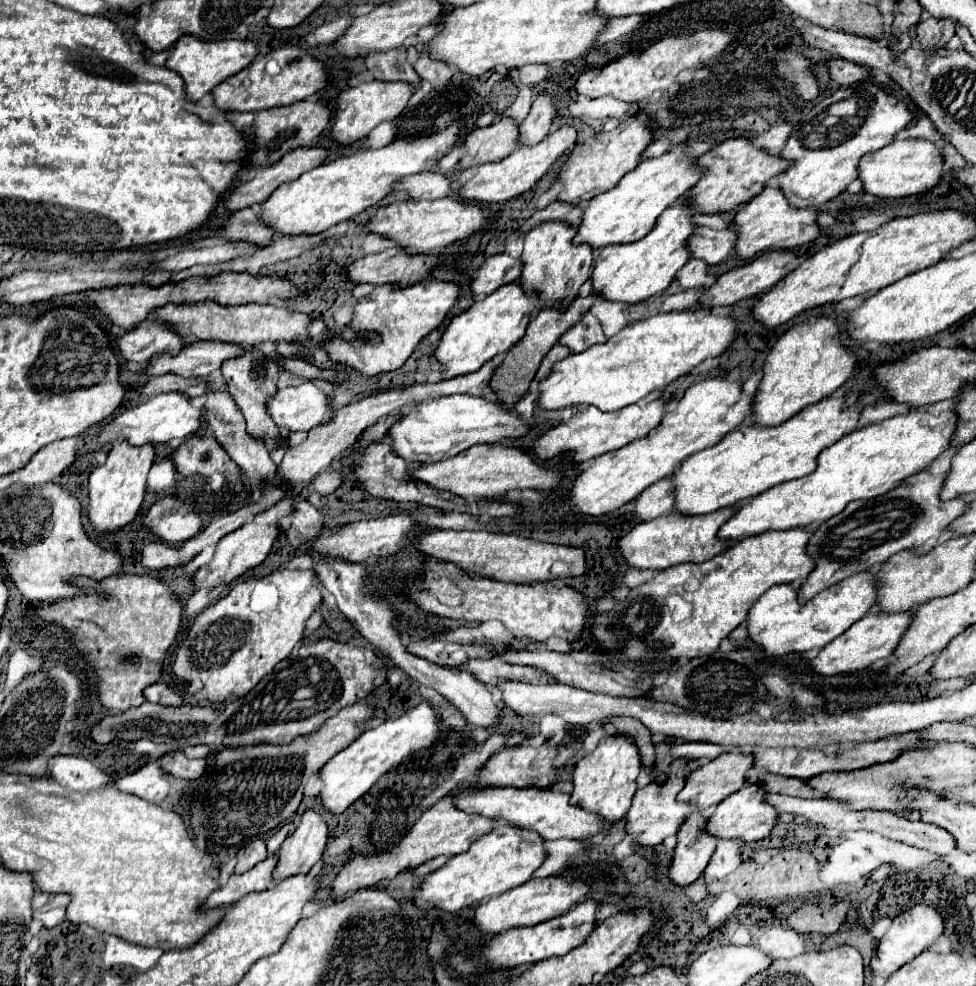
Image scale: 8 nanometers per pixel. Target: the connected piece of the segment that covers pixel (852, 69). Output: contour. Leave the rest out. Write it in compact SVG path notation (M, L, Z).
M832 57L832 59L828 61L828 65L830 65L830 75L832 75L832 79L834 79L836 83L840 83L842 87L844 87L844 85L854 85L854 83L858 83L858 81L870 77L870 73L868 73L866 69L862 69L862 67L856 65L856 63L844 61L844 59L840 59L840 57Z

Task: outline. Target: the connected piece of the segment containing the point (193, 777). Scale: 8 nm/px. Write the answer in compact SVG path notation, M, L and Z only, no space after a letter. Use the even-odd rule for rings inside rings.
M170 751L170 753L166 753L164 759L162 759L162 767L170 775L186 779L186 781L198 781L208 771L206 759L190 759L182 751Z

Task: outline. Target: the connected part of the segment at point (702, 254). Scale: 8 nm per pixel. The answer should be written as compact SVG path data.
M698 227L690 237L692 257L704 259L710 265L722 263L734 251L736 239L738 239L738 233L734 233L734 229L730 227L722 231L714 231L710 227Z

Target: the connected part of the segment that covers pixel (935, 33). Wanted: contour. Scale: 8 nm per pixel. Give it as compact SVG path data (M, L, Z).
M926 11L922 13L920 23L916 25L916 33L918 39L924 43L924 49L934 49L934 47L944 47L944 43L950 41L950 37L954 35L954 23L952 19L936 19L930 17Z

